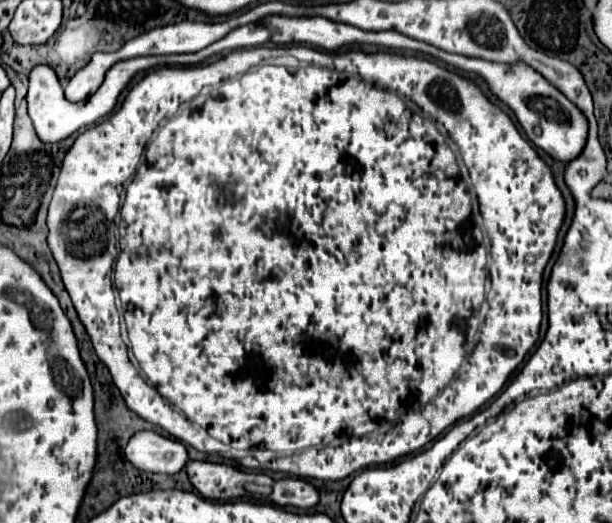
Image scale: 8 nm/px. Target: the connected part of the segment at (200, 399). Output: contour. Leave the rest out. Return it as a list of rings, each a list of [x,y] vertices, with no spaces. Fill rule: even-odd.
[[[305,45],[305,46],[293,46],[293,48],[273,48],[273,49],[272,49],[272,48],[268,48],[268,47],[264,47],[264,46],[261,46],[261,47],[253,47],[253,48],[249,48],[249,49],[248,49],[248,48],[245,48],[245,49],[238,49],[238,50],[235,50],[235,52],[230,52],[230,53],[228,53],[228,54],[227,54],[227,55],[225,55],[225,56],[223,56],[223,57],[221,57],[221,60],[217,60],[217,62],[213,62],[213,64],[207,64],[207,63],[204,63],[204,64],[199,64],[199,65],[195,65],[195,66],[161,66],[161,67],[160,67],[160,66],[159,66],[159,67],[157,67],[157,68],[155,68],[155,69],[152,69],[152,70],[150,70],[150,71],[149,71],[149,72],[147,72],[147,73],[146,73],[146,74],[145,74],[145,78],[143,78],[143,80],[141,80],[141,82],[137,82],[137,84],[135,84],[135,86],[133,86],[133,88],[131,88],[131,92],[129,92],[129,94],[127,94],[127,98],[125,98],[125,102],[123,102],[123,104],[121,104],[121,108],[119,108],[119,110],[117,110],[117,112],[115,112],[115,114],[113,114],[113,116],[109,116],[109,118],[107,118],[107,120],[103,120],[103,122],[99,122],[99,124],[95,124],[95,126],[93,126],[93,130],[91,130],[91,128],[87,128],[87,130],[85,130],[85,132],[83,132],[83,134],[79,134],[79,136],[77,136],[77,140],[75,140],[75,142],[73,142],[73,146],[71,146],[71,148],[69,148],[69,152],[67,152],[67,154],[65,154],[65,160],[63,160],[63,168],[61,168],[61,174],[59,174],[59,182],[57,182],[57,186],[55,186],[55,192],[53,192],[53,198],[52,198],[52,200],[51,200],[51,204],[50,204],[50,206],[49,206],[49,218],[47,218],[47,228],[49,228],[49,246],[51,246],[51,252],[53,252],[53,256],[55,256],[55,260],[57,260],[57,264],[59,264],[59,270],[61,270],[61,278],[63,278],[63,284],[65,284],[65,288],[67,288],[67,292],[69,292],[69,296],[71,296],[71,300],[73,300],[73,306],[75,306],[75,310],[77,310],[77,314],[79,314],[79,320],[81,320],[81,322],[83,322],[83,326],[85,326],[85,330],[87,330],[87,334],[89,334],[89,338],[91,338],[91,344],[93,344],[93,348],[95,348],[95,352],[97,352],[97,356],[99,356],[99,358],[101,358],[101,362],[103,362],[103,364],[105,364],[105,366],[107,366],[107,368],[109,368],[109,372],[111,372],[111,378],[113,378],[113,382],[115,382],[115,386],[117,386],[117,388],[119,388],[119,392],[121,392],[121,396],[123,396],[123,398],[125,398],[125,402],[127,402],[127,406],[129,406],[129,408],[131,408],[131,410],[133,410],[133,412],[135,412],[135,414],[139,414],[139,416],[141,416],[141,418],[143,418],[143,420],[147,420],[147,422],[151,422],[151,424],[157,424],[157,426],[161,426],[161,428],[163,428],[163,430],[165,430],[165,432],[169,432],[169,434],[171,434],[171,436],[173,436],[173,438],[177,438],[177,440],[181,440],[181,442],[183,442],[183,443],[184,443],[184,444],[186,444],[186,445],[189,445],[189,446],[191,446],[191,447],[193,447],[193,448],[197,448],[197,450],[205,450],[205,452],[206,452],[206,453],[209,453],[209,454],[212,454],[212,453],[214,453],[214,452],[219,452],[219,450],[215,450],[215,448],[209,448],[209,446],[211,446],[211,440],[213,440],[213,442],[221,442],[221,444],[225,444],[225,446],[227,446],[227,448],[235,448],[235,450],[249,450],[249,448],[253,448],[253,446],[255,446],[255,448],[263,448],[263,450],[273,450],[273,452],[277,452],[277,456],[275,456],[275,458],[273,458],[273,460],[271,460],[271,462],[267,462],[267,464],[265,464],[265,468],[267,468],[267,470],[275,470],[275,472],[287,472],[287,474],[295,474],[295,476],[299,476],[299,478],[319,478],[319,480],[341,480],[341,478],[347,478],[347,476],[349,476],[349,474],[353,474],[353,472],[359,472],[359,470],[363,470],[363,468],[365,468],[365,466],[375,466],[375,464],[391,464],[391,462],[393,462],[393,460],[397,460],[397,458],[401,458],[401,456],[405,456],[405,454],[411,454],[411,452],[415,452],[415,450],[419,450],[419,448],[423,448],[423,446],[425,446],[425,444],[427,444],[427,442],[431,442],[431,440],[433,440],[433,438],[437,438],[437,436],[439,436],[439,434],[441,434],[441,432],[443,432],[443,430],[445,430],[445,428],[449,428],[449,426],[451,426],[451,424],[455,424],[455,422],[457,422],[457,420],[459,420],[459,418],[465,418],[465,416],[469,416],[469,414],[473,414],[473,412],[475,412],[475,410],[477,410],[477,408],[481,408],[481,406],[483,406],[483,404],[485,404],[485,402],[487,402],[487,400],[489,400],[489,398],[493,398],[493,396],[495,396],[495,394],[497,394],[497,392],[499,392],[499,390],[501,390],[501,388],[503,388],[503,384],[505,384],[505,382],[507,382],[507,378],[509,378],[509,374],[511,374],[511,372],[513,372],[513,370],[515,370],[515,368],[517,368],[517,366],[519,366],[519,364],[521,364],[521,362],[523,362],[523,360],[525,360],[525,356],[527,356],[527,352],[529,352],[529,350],[531,350],[531,348],[533,348],[533,346],[535,346],[535,342],[537,342],[537,340],[539,340],[539,328],[541,328],[541,314],[543,314],[543,310],[541,310],[541,282],[543,282],[543,270],[545,270],[545,264],[547,264],[547,260],[549,260],[549,256],[551,256],[551,252],[553,252],[553,246],[555,246],[555,238],[557,238],[557,232],[559,232],[559,228],[561,228],[561,222],[563,222],[563,216],[565,216],[565,202],[563,202],[563,196],[561,196],[561,192],[559,192],[559,188],[557,188],[557,186],[555,186],[555,180],[553,180],[553,176],[551,176],[551,170],[549,170],[549,166],[547,166],[547,164],[545,164],[545,162],[543,162],[543,160],[541,160],[541,158],[539,158],[539,156],[537,156],[537,152],[535,152],[535,150],[533,150],[533,146],[531,146],[531,144],[529,144],[529,142],[527,142],[527,140],[525,140],[525,138],[523,138],[523,136],[521,136],[521,134],[519,134],[519,130],[517,130],[517,127],[516,127],[516,125],[515,125],[515,123],[514,123],[514,122],[511,122],[511,118],[509,118],[509,116],[507,116],[507,114],[505,114],[505,112],[503,112],[503,110],[499,110],[499,108],[497,108],[497,106],[495,106],[495,104],[491,104],[491,102],[489,102],[489,100],[487,100],[487,96],[485,96],[485,94],[483,94],[483,92],[481,92],[481,90],[479,90],[479,88],[477,88],[477,86],[475,86],[475,84],[473,84],[473,82],[469,82],[469,80],[467,80],[467,78],[461,78],[461,76],[457,76],[457,74],[455,74],[455,72],[449,72],[449,70],[447,70],[447,68],[443,68],[443,66],[439,66],[439,64],[435,64],[435,62],[429,62],[429,60],[425,60],[425,58],[413,58],[413,56],[395,56],[395,54],[387,54],[387,52],[377,52],[377,54],[365,54],[365,52],[343,52],[343,54],[327,54],[327,52],[321,52],[321,50],[313,50],[313,48],[310,48],[310,47],[311,47],[311,46],[307,46],[307,45]],[[453,146],[457,146],[457,148],[459,148],[459,152],[461,152],[461,158],[463,158],[463,160],[465,160],[465,166],[467,166],[467,170],[468,170],[468,174],[466,174],[466,175],[467,175],[467,176],[466,176],[466,180],[467,180],[467,183],[468,183],[468,185],[470,185],[470,186],[469,186],[469,187],[470,187],[470,192],[471,192],[471,195],[472,195],[472,198],[473,198],[473,197],[475,197],[475,202],[472,202],[472,204],[471,204],[471,200],[470,200],[470,193],[469,193],[469,188],[467,188],[467,184],[465,184],[465,182],[463,182],[463,180],[461,180],[461,176],[462,176],[462,177],[465,177],[465,174],[459,174],[459,165],[458,165],[458,161],[457,161],[457,153],[456,153],[456,150],[455,150],[455,147],[453,147]],[[129,178],[133,178],[133,180],[131,180],[131,184],[129,184],[129,188],[127,188],[127,198],[125,198],[125,204],[123,204],[123,208],[121,208],[121,222],[119,222],[119,250],[117,250],[117,242],[115,242],[115,230],[117,230],[117,226],[115,226],[115,216],[117,216],[117,210],[119,210],[119,198],[121,198],[121,190],[123,190],[123,184],[125,184],[125,182],[127,182],[127,180],[129,180]],[[451,178],[455,178],[455,198],[451,198]]]

